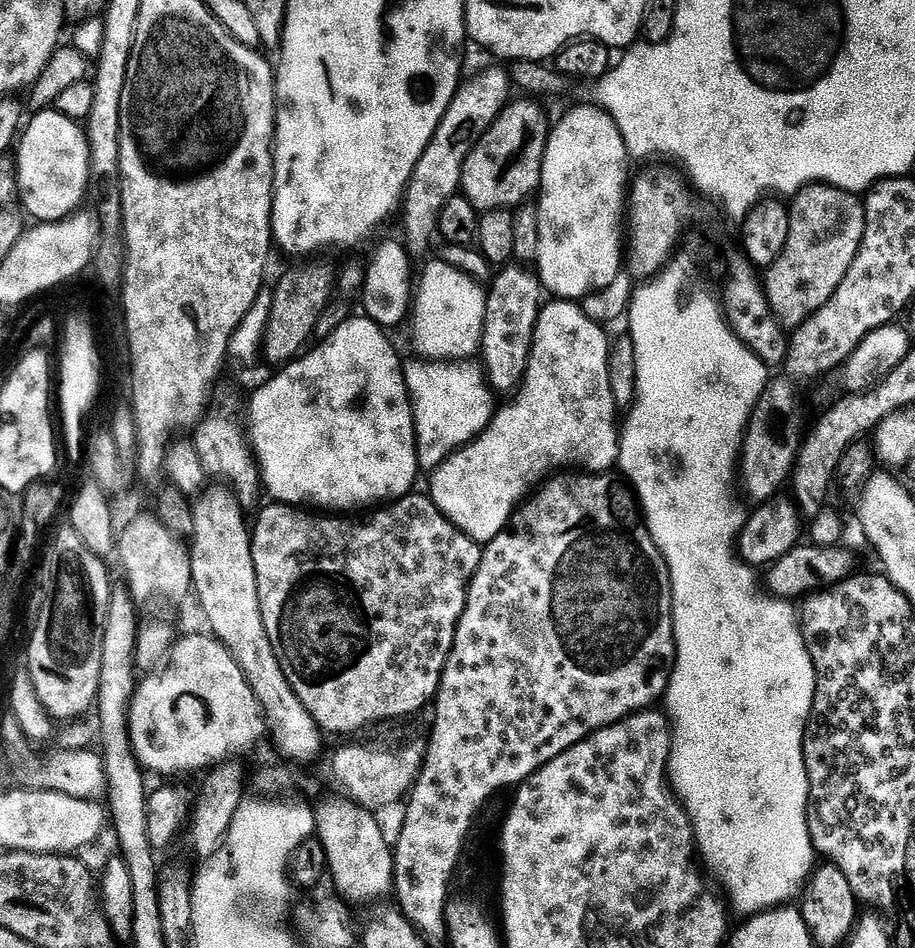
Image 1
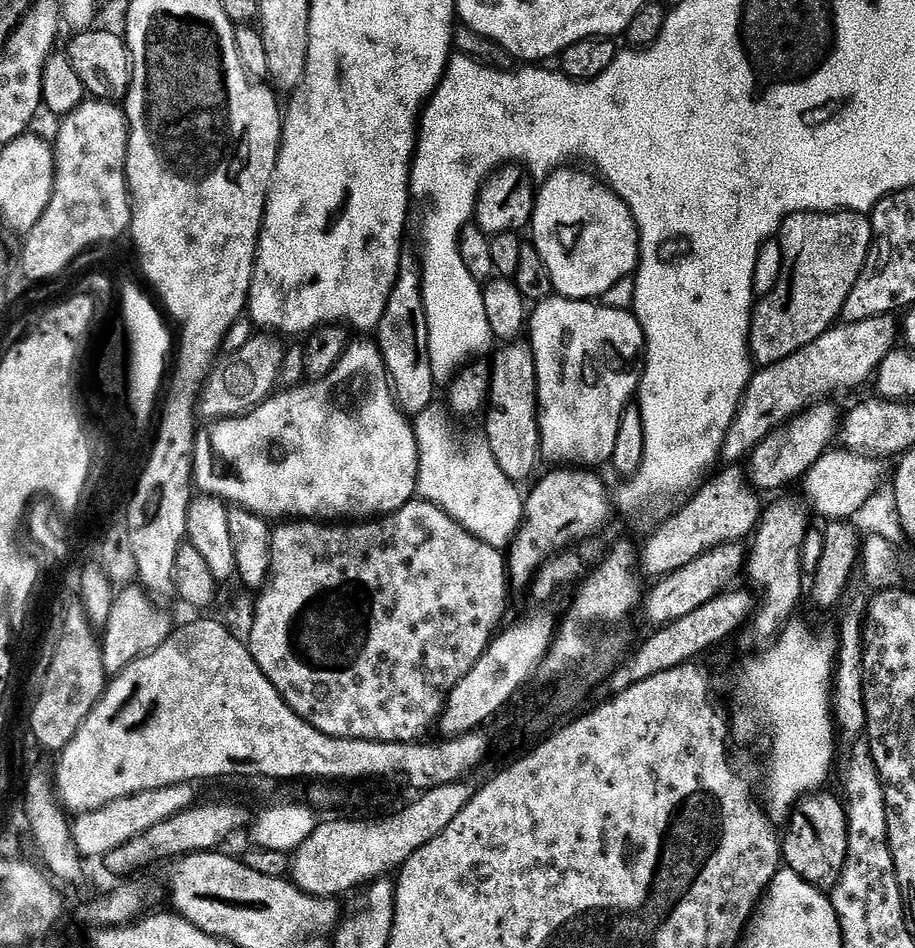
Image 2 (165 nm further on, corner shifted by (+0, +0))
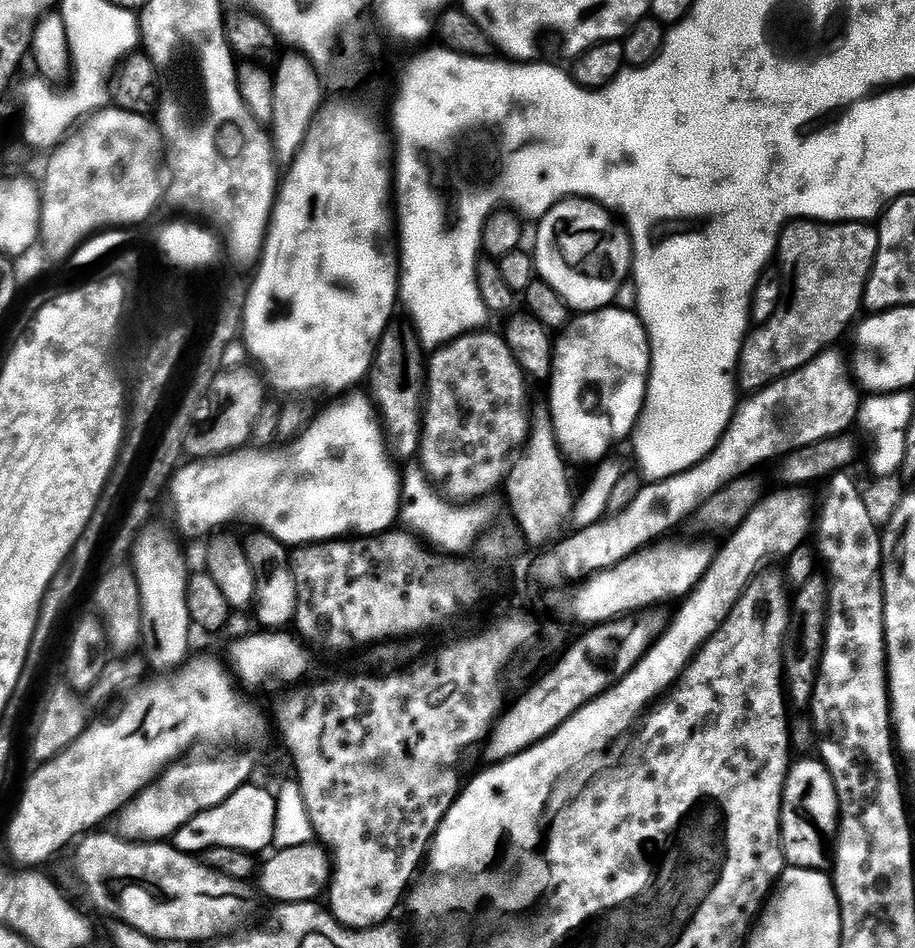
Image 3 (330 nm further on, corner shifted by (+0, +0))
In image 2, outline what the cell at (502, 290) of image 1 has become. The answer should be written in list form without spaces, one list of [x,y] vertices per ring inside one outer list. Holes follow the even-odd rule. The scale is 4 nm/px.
[[[508,342],[503,345],[501,352],[493,358],[492,364],[490,363],[490,383],[488,385],[488,403],[486,405],[486,413],[488,417],[485,418],[482,424],[482,430],[486,434],[486,438],[490,440],[490,448],[493,451],[494,458],[497,459],[498,466],[502,468],[502,473],[509,476],[512,481],[522,482],[528,475],[536,468],[536,460],[541,459],[540,454],[540,418],[538,415],[538,401],[536,398],[536,363],[534,362],[534,354],[531,347],[527,343],[520,344],[521,342]]]

